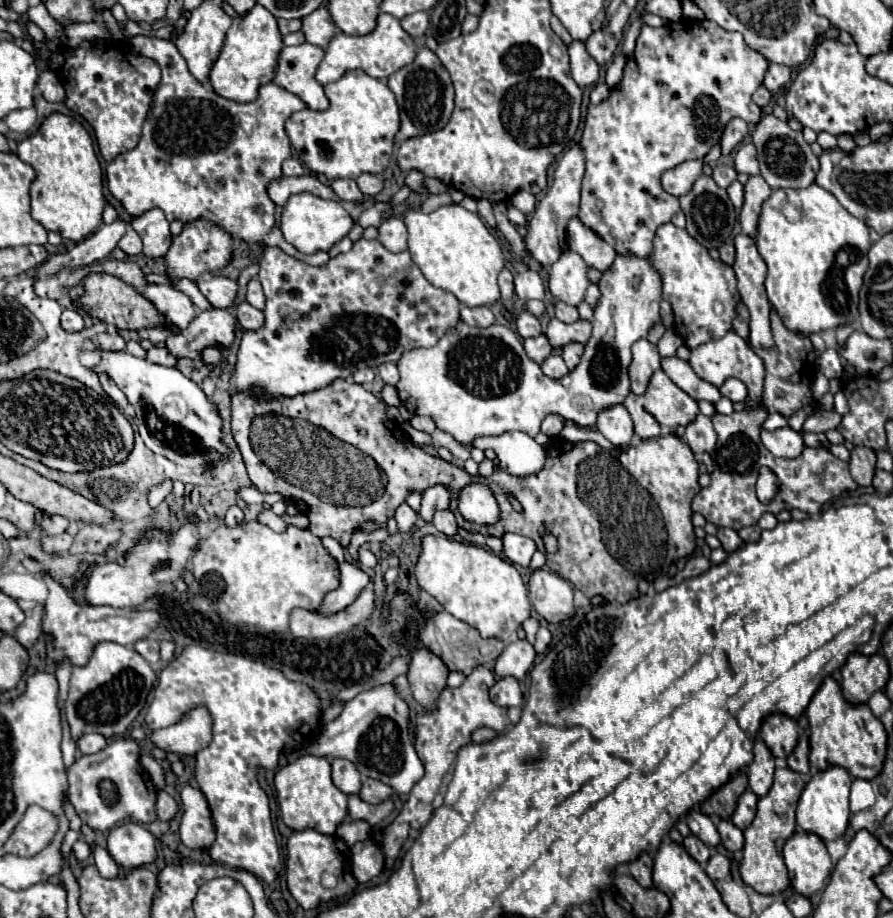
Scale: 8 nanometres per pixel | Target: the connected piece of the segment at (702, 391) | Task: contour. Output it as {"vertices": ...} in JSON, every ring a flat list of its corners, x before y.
{"vertices":[[670,356,670,358,662,358,662,370,668,374,668,378,682,388,688,396,692,396,696,402,698,400,708,400,708,402,718,402,720,400,720,392,718,388,714,388,712,384,706,384,704,380,700,380,694,370,690,368,690,364,678,356]]}

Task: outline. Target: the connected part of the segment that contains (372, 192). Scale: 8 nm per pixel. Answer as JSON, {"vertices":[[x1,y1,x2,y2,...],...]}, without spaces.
{"vertices":[[360,174,356,178,356,182,358,182,358,188,364,196,376,196,384,188,384,180,376,174]]}

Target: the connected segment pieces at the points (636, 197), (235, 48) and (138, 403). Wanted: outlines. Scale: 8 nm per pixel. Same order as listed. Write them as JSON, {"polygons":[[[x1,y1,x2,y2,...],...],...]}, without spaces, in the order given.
{"polygons":[[[678,20,662,28,642,26,634,56,626,62,622,82,612,88,604,102,588,106,584,136,580,142,586,158,586,174,582,180,578,218,614,246,618,254,650,254,656,228,670,222,680,210,678,198,664,192,660,186,662,172,686,160,706,156,720,140,730,118,740,116,748,124,758,124,760,108,752,102,752,94,762,84,766,68,766,58,752,50,740,32,728,32,710,20]],[[256,4,250,12,240,14,232,20,230,30,226,32,224,46,210,68,208,82,222,98,234,102,252,102,258,96,258,88,272,82,280,50,282,34,278,32,276,18,264,6]],[[98,346,96,352,100,362,92,370,96,374,108,374,126,394,128,402,134,406,134,418,138,420,136,424,146,446,160,450,162,454,176,450,186,456,200,456,200,452,208,452,210,448,216,448,218,458,226,452,226,446,220,442,222,420,216,414,216,406,208,402,202,388,186,378,178,368,160,366,124,350,102,350]]]}

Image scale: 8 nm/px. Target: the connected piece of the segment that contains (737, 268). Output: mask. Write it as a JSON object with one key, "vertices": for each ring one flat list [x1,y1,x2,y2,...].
{"vertices":[[738,234,734,238,734,246,736,246,736,262,734,262,734,272,736,272,736,278,738,278,738,292,740,292,740,298,742,302,748,306,750,310,750,344,752,348,770,348,774,344,774,338,772,338,772,332,770,332,770,310,772,310,772,304,766,296,766,290,764,290,764,278,766,278,766,262,762,260,762,256,758,254,758,248,754,244,754,240,746,234]]}

